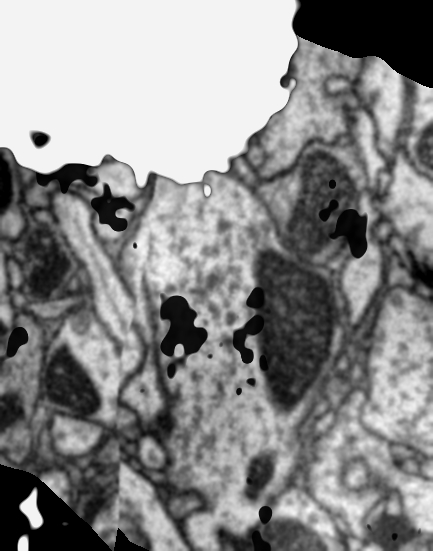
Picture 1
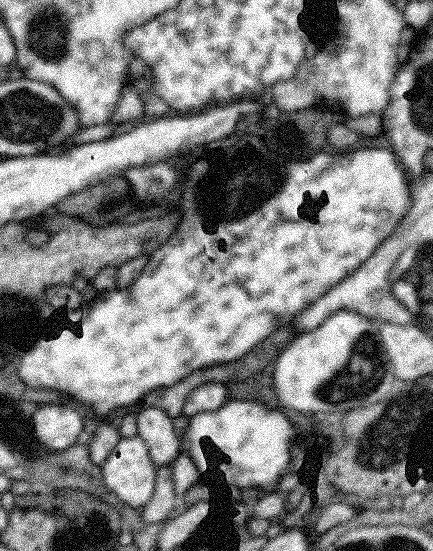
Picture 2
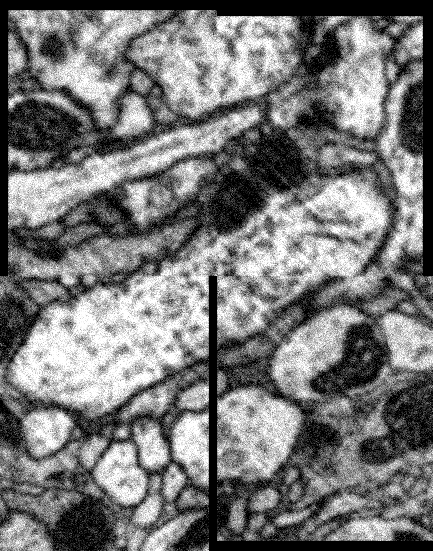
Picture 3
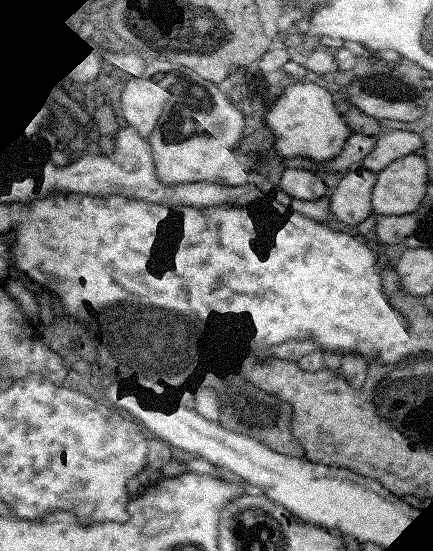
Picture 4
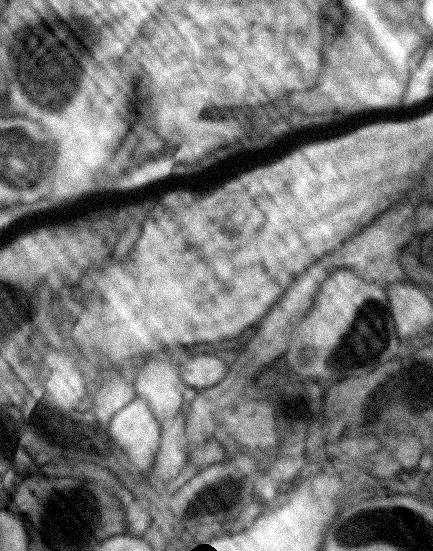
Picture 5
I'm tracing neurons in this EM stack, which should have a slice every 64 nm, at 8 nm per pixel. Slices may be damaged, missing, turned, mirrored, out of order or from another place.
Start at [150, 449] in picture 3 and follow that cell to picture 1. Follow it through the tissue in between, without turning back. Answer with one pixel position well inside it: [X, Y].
[124, 178]

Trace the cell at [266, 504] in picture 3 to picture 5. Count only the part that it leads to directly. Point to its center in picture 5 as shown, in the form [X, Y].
[286, 468]

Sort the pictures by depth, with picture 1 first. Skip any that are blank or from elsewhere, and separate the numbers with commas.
1, 5, 4, 2, 3

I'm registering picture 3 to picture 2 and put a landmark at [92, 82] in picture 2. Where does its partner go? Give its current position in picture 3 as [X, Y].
[100, 92]

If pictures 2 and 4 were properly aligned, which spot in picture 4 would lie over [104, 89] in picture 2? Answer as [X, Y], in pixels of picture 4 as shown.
[179, 499]

